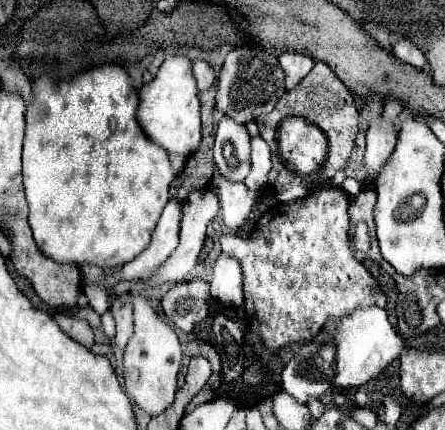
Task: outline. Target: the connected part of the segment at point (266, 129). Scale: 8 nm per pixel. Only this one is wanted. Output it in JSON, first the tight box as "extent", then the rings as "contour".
{"extent":[257,62,359,202],"contour":[[[315,62],[313,70],[309,72],[309,76],[305,76],[293,90],[289,90],[285,96],[279,98],[277,106],[273,108],[273,112],[269,112],[267,116],[261,116],[257,120],[257,126],[259,126],[259,134],[261,138],[269,144],[271,148],[271,162],[273,162],[273,170],[277,172],[277,180],[275,180],[275,192],[279,194],[279,200],[281,202],[289,202],[289,200],[295,200],[295,198],[301,198],[303,192],[295,192],[293,190],[293,178],[289,178],[289,170],[281,164],[279,160],[279,154],[277,154],[277,128],[279,128],[279,122],[283,116],[303,116],[303,118],[309,118],[313,120],[327,136],[329,140],[329,154],[327,154],[327,160],[329,160],[329,176],[341,168],[345,168],[349,156],[351,156],[351,150],[355,146],[355,138],[357,138],[357,132],[359,132],[359,108],[353,100],[353,94],[347,90],[347,86],[331,72],[331,68],[321,68],[321,62]]]}

